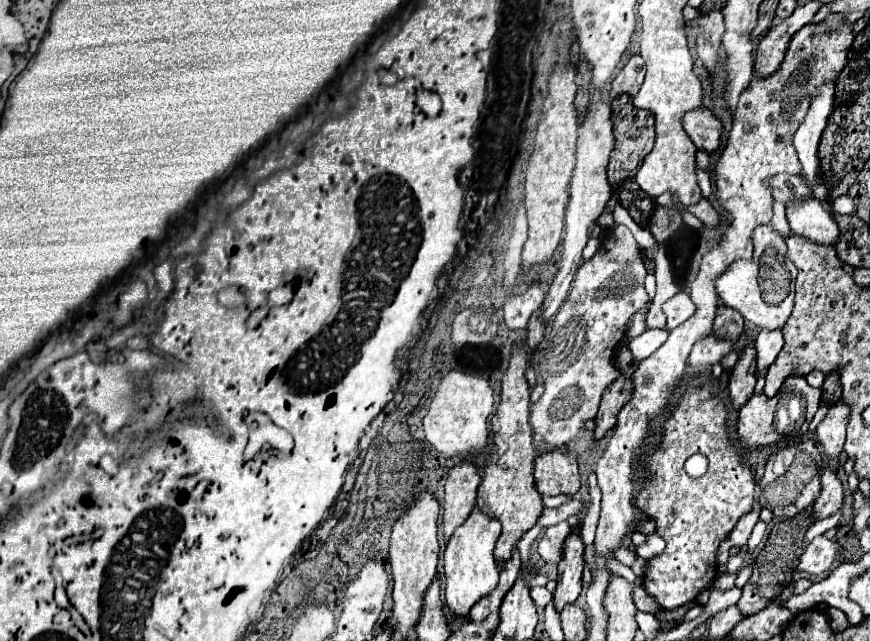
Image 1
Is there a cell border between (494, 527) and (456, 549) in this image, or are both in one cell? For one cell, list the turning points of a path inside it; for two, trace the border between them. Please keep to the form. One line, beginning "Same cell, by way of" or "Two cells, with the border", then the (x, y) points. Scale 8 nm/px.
Same cell, by way of (469, 542)

